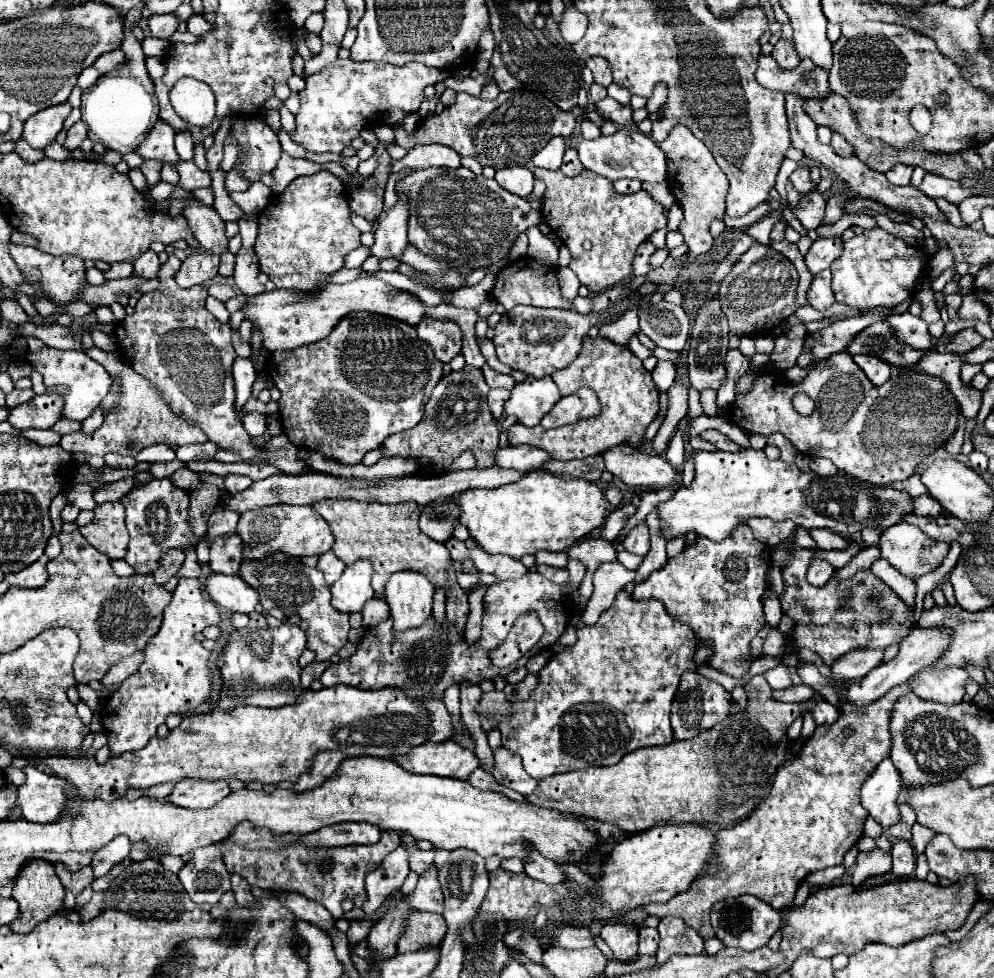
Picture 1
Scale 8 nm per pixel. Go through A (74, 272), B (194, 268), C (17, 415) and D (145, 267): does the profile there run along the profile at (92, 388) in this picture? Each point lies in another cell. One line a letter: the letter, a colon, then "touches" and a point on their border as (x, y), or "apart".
A: apart
B: apart
C: touches (63, 405)
D: apart

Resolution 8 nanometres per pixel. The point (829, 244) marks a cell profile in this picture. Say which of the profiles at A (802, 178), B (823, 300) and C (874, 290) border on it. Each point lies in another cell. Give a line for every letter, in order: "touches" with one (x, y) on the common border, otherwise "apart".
A: apart
B: touches (821, 270)
C: touches (837, 256)

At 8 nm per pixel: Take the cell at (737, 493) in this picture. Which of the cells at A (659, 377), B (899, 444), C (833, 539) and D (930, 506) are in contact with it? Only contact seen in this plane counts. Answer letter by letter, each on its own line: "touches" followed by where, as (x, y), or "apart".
A: apart
B: touches (861, 480)
C: touches (831, 531)
D: touches (911, 505)

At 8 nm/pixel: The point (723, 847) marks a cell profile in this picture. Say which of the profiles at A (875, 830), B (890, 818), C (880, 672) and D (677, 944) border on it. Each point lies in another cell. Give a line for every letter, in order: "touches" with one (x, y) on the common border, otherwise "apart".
A: touches (863, 825)
B: touches (862, 785)
C: touches (880, 697)
D: touches (686, 924)

